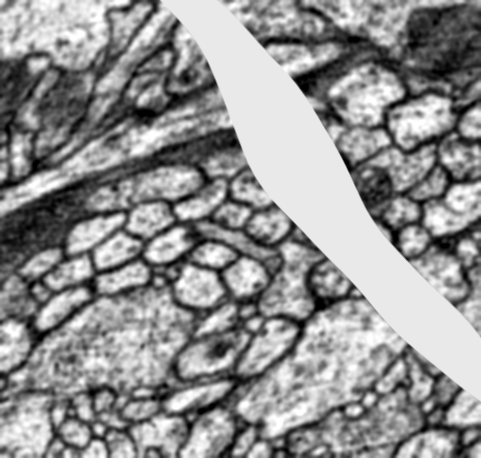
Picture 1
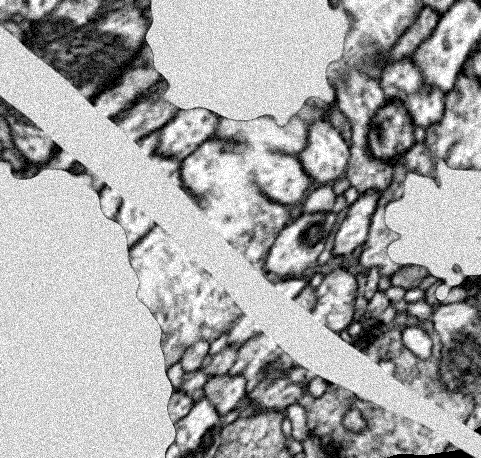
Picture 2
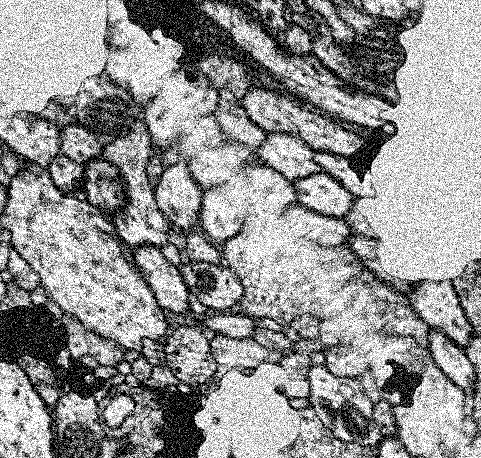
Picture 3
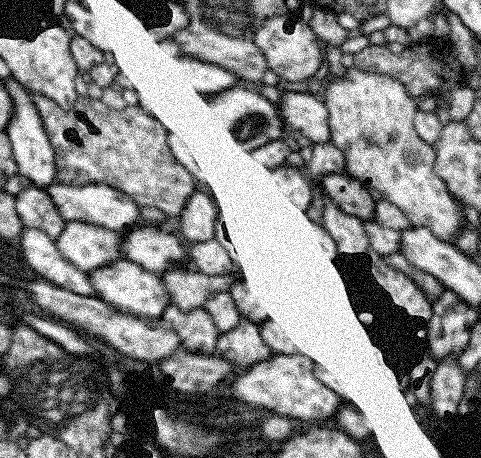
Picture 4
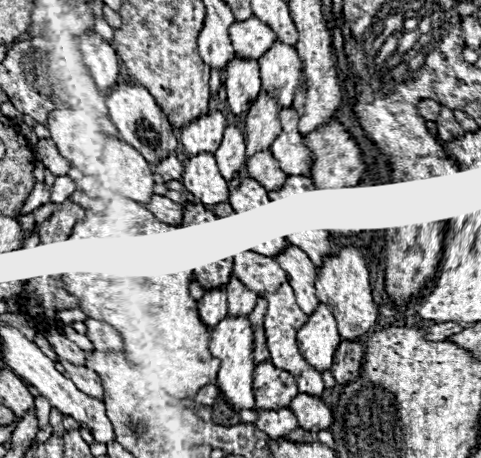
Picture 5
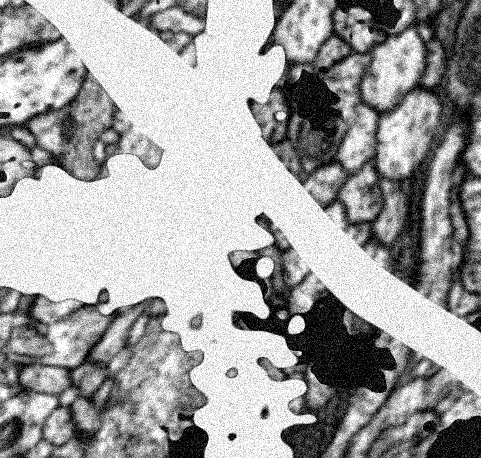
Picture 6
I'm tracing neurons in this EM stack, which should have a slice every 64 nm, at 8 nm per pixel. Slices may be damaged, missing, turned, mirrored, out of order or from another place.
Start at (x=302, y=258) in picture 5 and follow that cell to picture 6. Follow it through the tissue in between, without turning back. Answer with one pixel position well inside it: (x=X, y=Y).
(x=358, y=142)

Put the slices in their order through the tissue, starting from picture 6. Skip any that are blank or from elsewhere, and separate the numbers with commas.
6, 1, 3, 2, 4, 5

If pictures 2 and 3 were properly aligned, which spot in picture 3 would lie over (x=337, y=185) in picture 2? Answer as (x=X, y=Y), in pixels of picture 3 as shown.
(x=181, y=237)

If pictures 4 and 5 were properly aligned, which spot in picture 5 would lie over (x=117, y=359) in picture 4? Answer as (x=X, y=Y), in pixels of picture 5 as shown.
(x=350, y=85)

